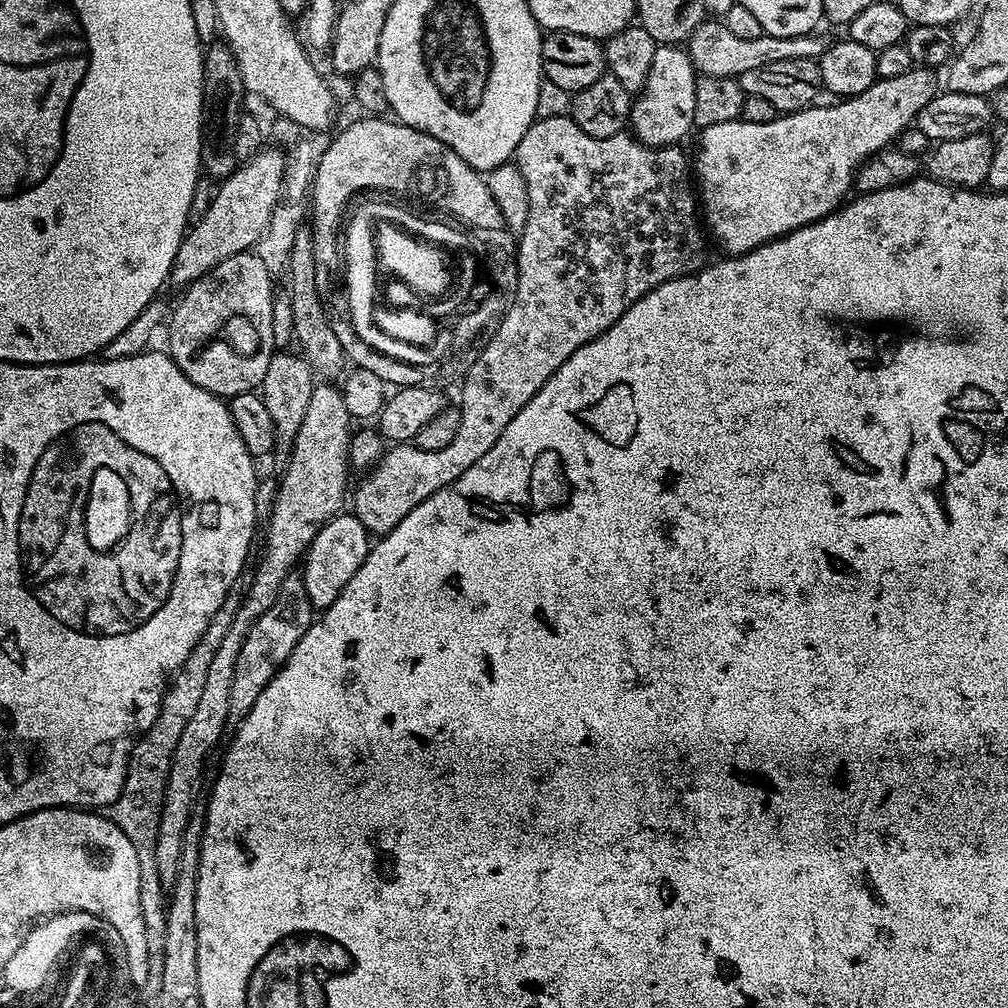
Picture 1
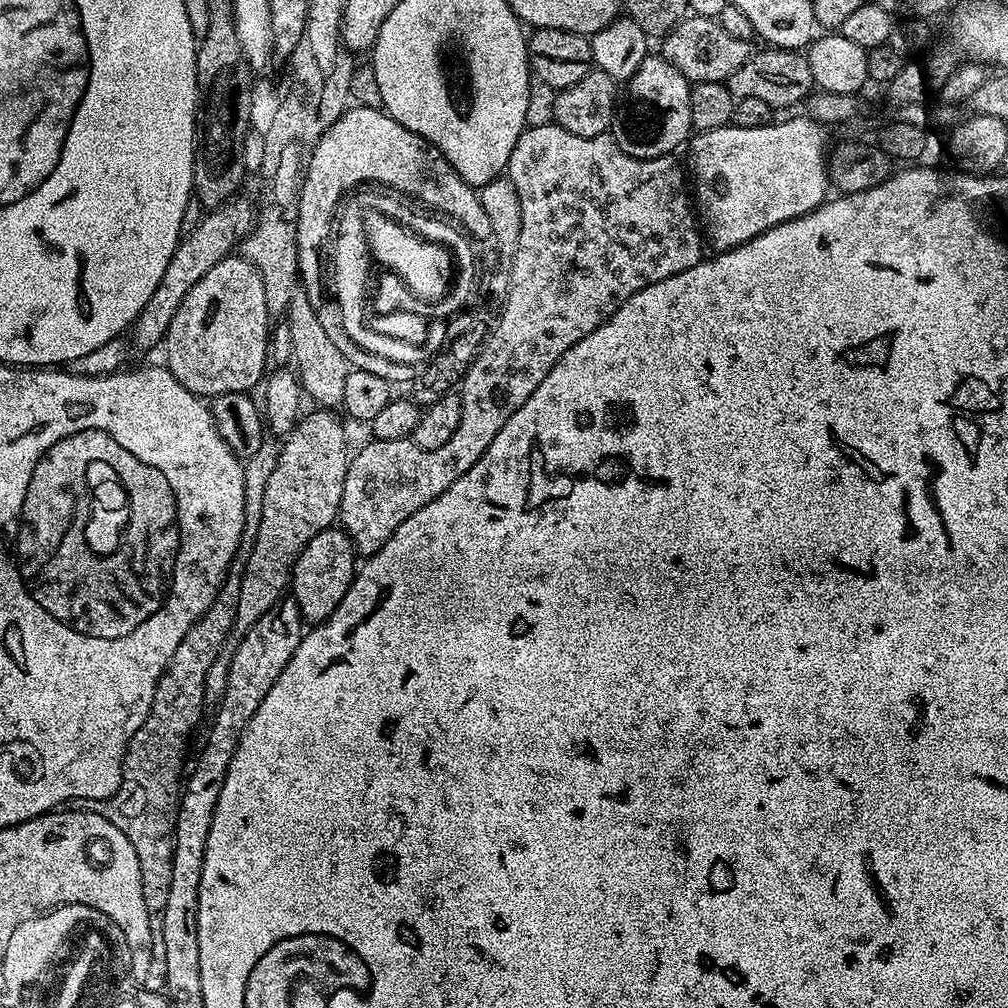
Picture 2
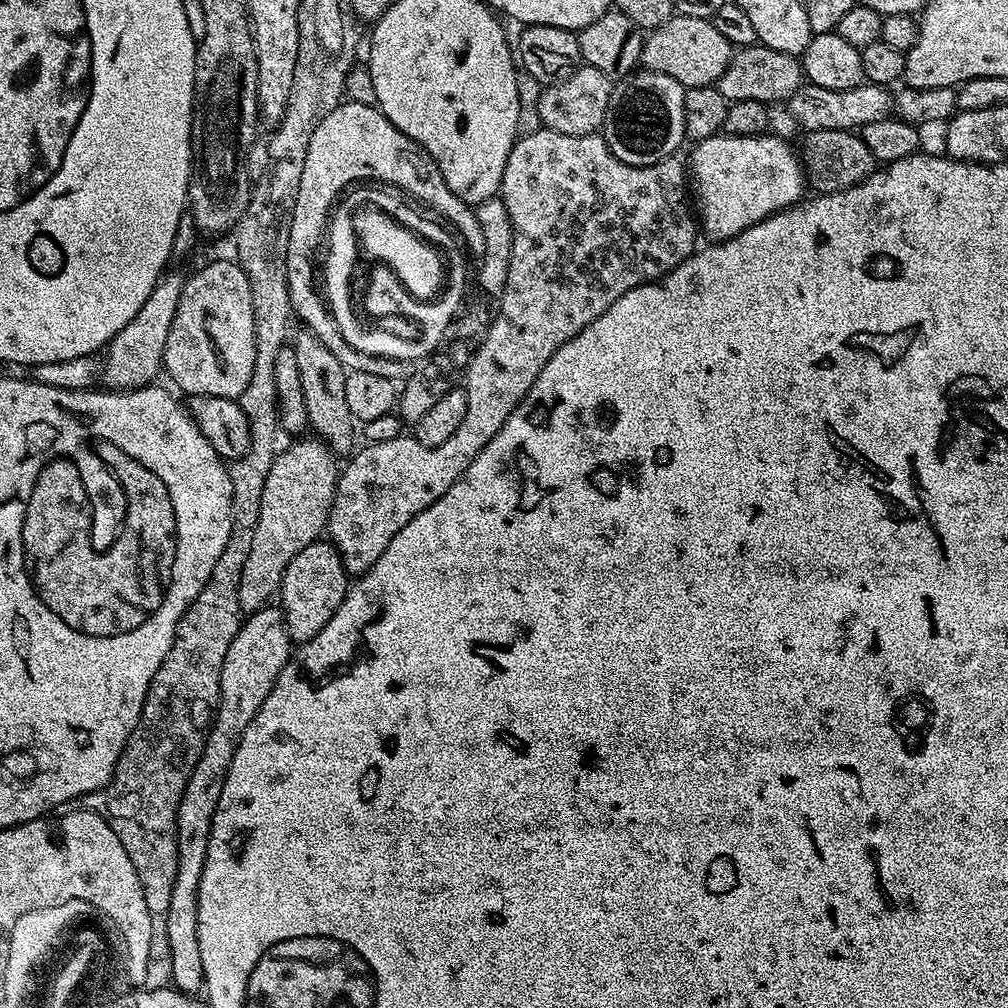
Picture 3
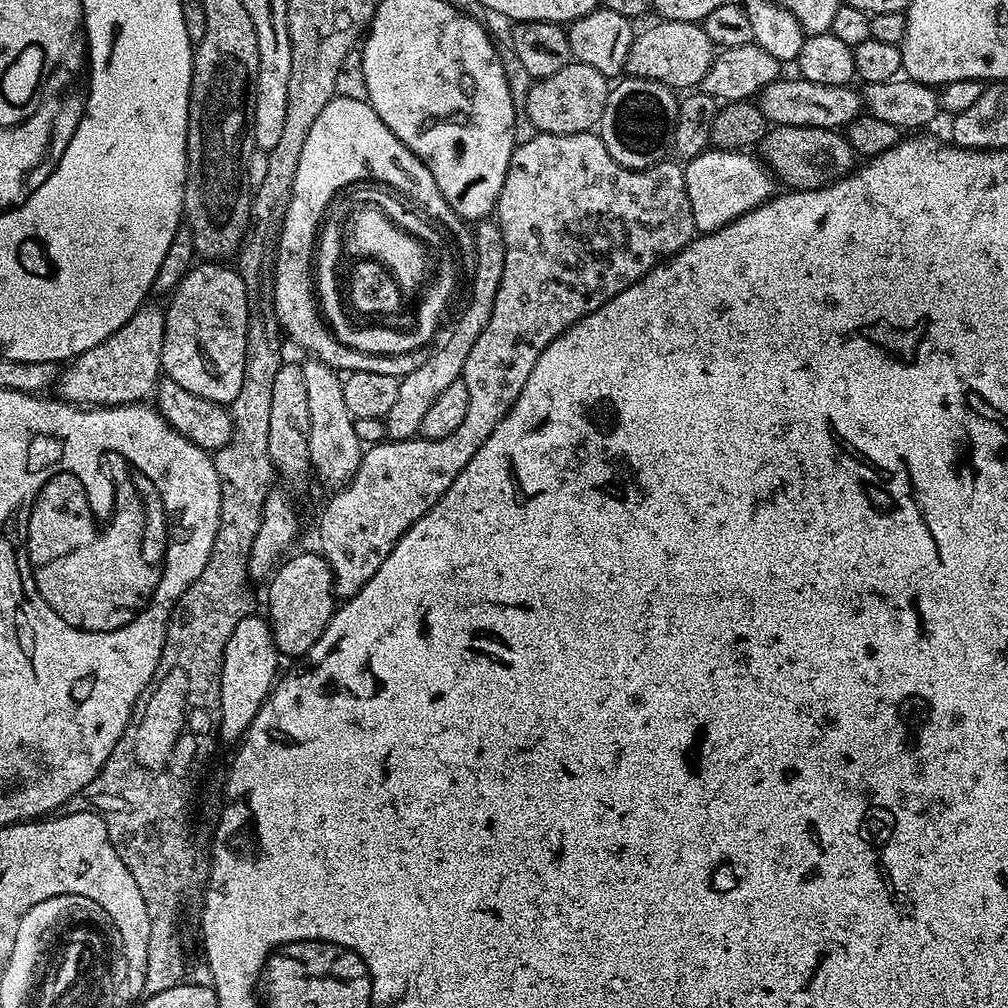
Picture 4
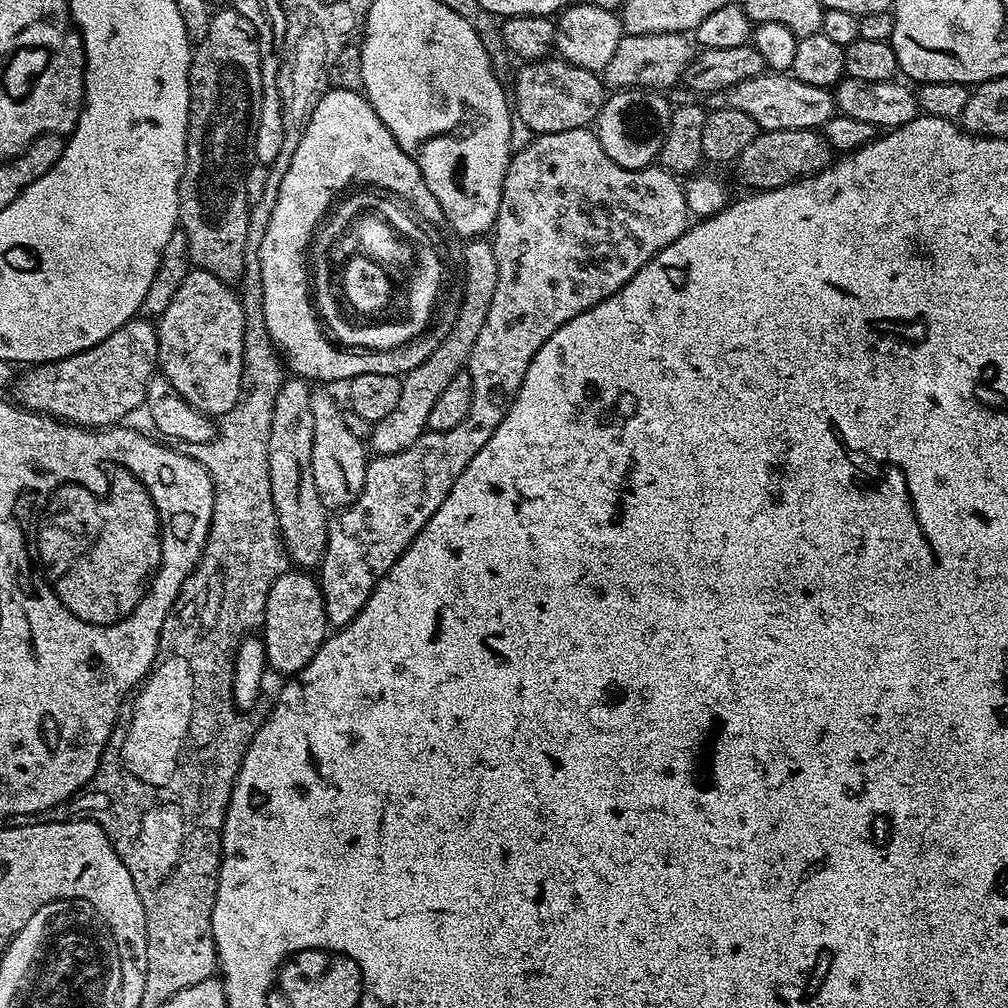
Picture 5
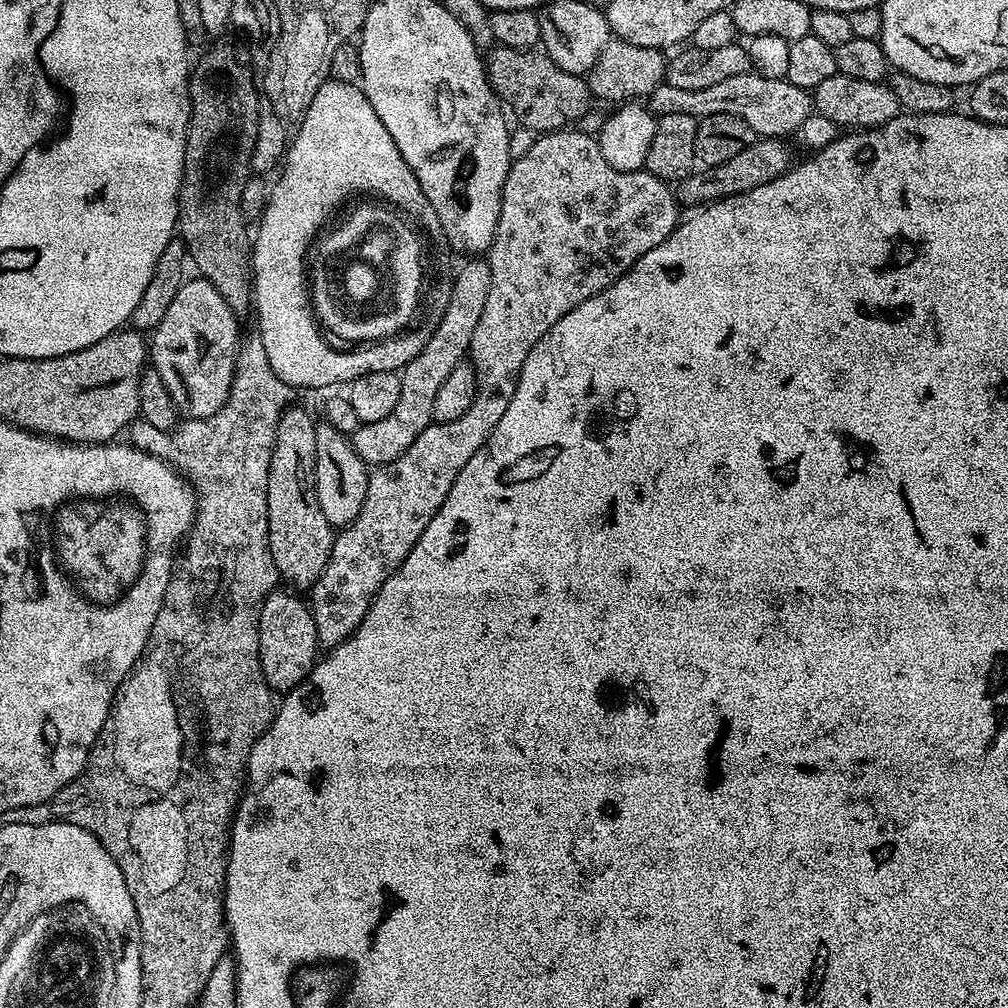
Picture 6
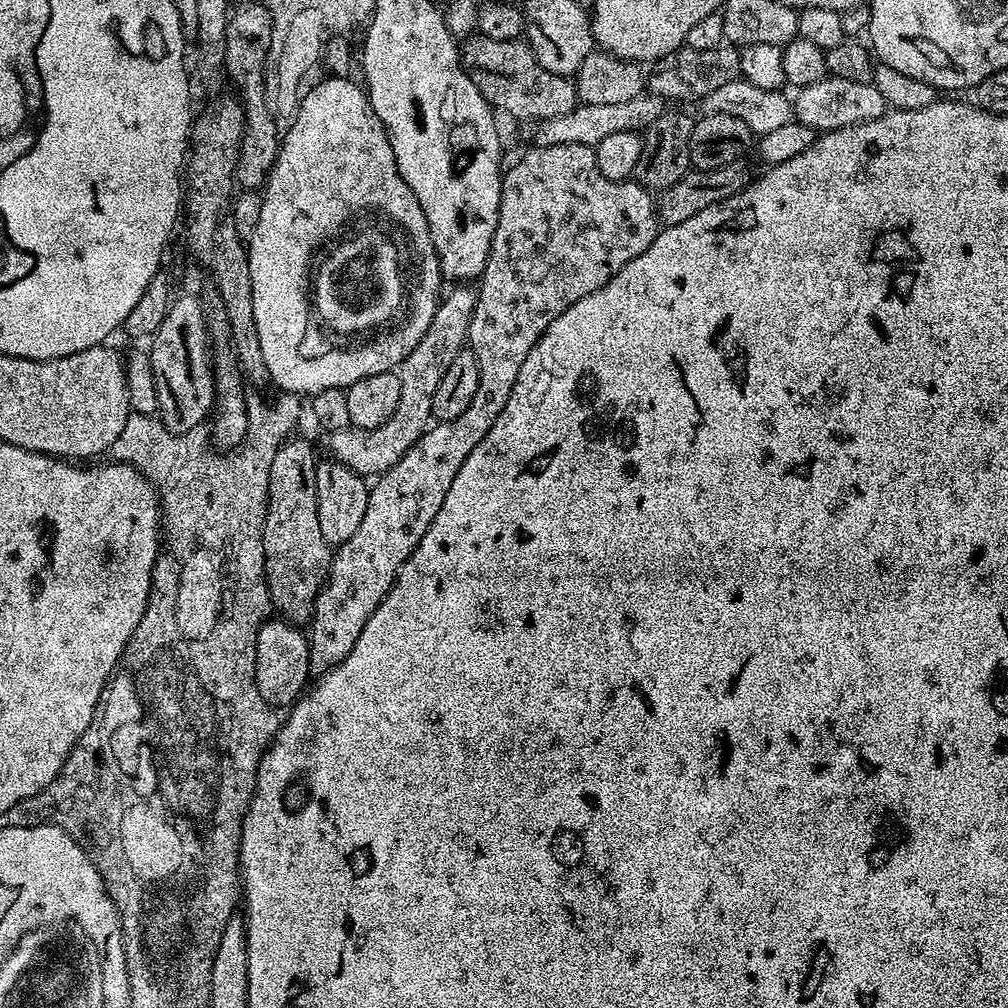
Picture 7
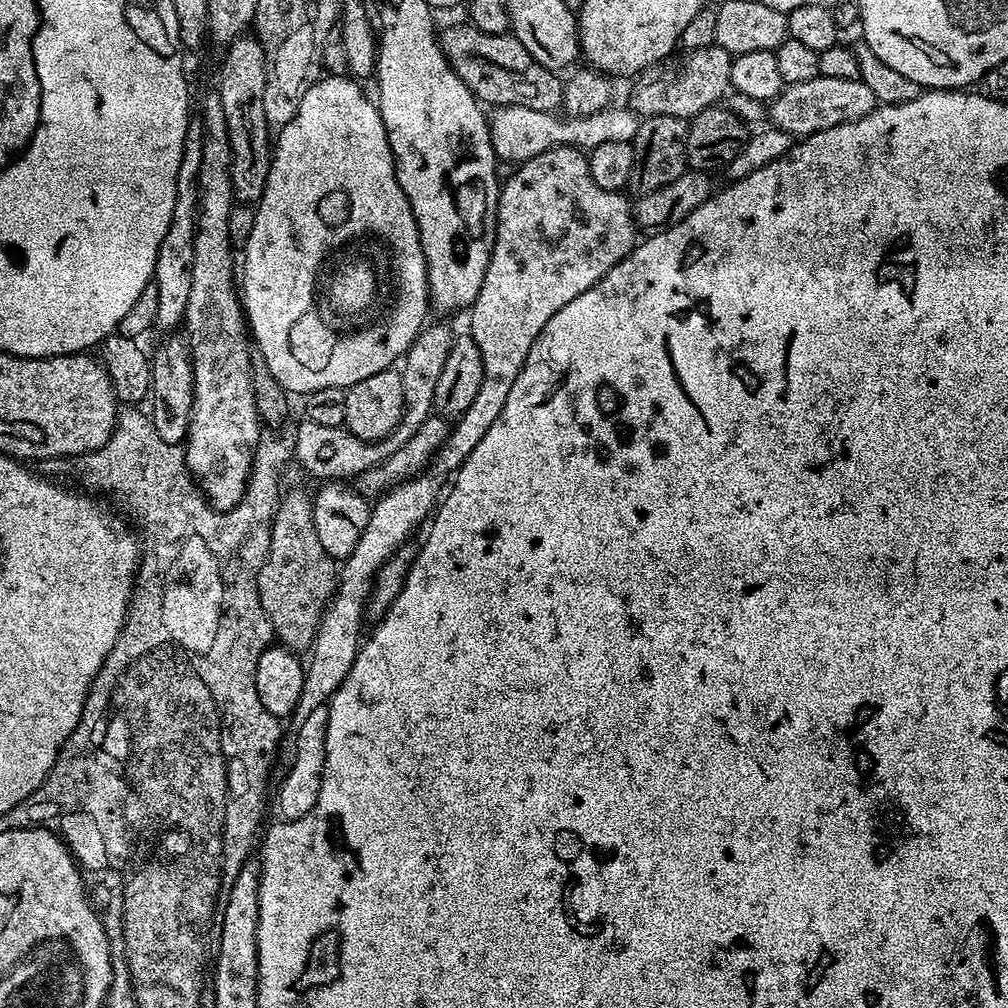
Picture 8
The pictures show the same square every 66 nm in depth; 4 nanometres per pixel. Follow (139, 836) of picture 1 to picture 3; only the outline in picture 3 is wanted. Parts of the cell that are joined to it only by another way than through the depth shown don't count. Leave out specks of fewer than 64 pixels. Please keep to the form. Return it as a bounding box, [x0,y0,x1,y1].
[87,704,206,827]

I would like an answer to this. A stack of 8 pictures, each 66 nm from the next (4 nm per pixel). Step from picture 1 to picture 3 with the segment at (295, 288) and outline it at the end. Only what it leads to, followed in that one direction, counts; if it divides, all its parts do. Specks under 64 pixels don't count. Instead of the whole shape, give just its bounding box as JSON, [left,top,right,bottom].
[294,330,354,453]

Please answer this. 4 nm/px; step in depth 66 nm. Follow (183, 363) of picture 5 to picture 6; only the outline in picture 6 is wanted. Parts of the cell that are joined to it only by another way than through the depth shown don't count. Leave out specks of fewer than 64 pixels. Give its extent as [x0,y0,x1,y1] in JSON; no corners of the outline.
[150,279,241,420]

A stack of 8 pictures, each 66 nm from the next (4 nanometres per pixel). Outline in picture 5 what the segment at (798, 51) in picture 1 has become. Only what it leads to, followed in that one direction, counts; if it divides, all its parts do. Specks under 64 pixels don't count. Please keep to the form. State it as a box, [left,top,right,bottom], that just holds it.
[602,32,694,90]

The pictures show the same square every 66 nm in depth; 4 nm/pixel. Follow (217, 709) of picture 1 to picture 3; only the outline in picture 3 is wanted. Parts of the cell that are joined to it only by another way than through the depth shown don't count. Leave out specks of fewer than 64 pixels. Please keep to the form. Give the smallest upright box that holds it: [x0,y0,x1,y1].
[238,438,338,614]

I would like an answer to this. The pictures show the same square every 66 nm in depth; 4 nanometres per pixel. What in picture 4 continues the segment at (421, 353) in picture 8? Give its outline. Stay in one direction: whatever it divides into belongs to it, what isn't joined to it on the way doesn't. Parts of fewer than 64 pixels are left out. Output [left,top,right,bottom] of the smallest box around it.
[386,218,504,440]

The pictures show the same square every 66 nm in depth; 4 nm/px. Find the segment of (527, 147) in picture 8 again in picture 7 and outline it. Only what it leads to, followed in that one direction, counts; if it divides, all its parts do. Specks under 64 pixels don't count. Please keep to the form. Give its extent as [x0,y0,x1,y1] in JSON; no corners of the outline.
[535,94,666,146]

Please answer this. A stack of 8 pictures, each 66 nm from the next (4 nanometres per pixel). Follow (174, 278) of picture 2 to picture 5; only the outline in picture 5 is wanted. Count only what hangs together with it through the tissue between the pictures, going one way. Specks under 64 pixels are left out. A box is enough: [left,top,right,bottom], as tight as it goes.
[14,318,158,428]

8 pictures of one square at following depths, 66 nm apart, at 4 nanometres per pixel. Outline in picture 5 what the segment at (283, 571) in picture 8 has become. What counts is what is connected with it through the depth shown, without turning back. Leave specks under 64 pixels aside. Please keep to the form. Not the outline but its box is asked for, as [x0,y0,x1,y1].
[268,378,330,570]

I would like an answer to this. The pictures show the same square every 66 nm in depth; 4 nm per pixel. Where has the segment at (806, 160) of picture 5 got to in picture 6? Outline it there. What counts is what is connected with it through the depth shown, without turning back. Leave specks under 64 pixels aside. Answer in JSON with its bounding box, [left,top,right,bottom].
[678,138,794,206]

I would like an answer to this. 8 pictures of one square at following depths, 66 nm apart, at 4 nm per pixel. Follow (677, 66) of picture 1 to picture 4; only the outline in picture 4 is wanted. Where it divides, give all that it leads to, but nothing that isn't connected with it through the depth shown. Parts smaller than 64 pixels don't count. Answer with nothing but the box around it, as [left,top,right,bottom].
[598,77,680,168]

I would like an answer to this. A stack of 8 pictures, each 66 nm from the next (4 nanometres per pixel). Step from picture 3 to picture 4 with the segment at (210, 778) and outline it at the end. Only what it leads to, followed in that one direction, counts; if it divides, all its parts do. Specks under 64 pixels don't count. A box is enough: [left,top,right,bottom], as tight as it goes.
[218,615,282,745]

